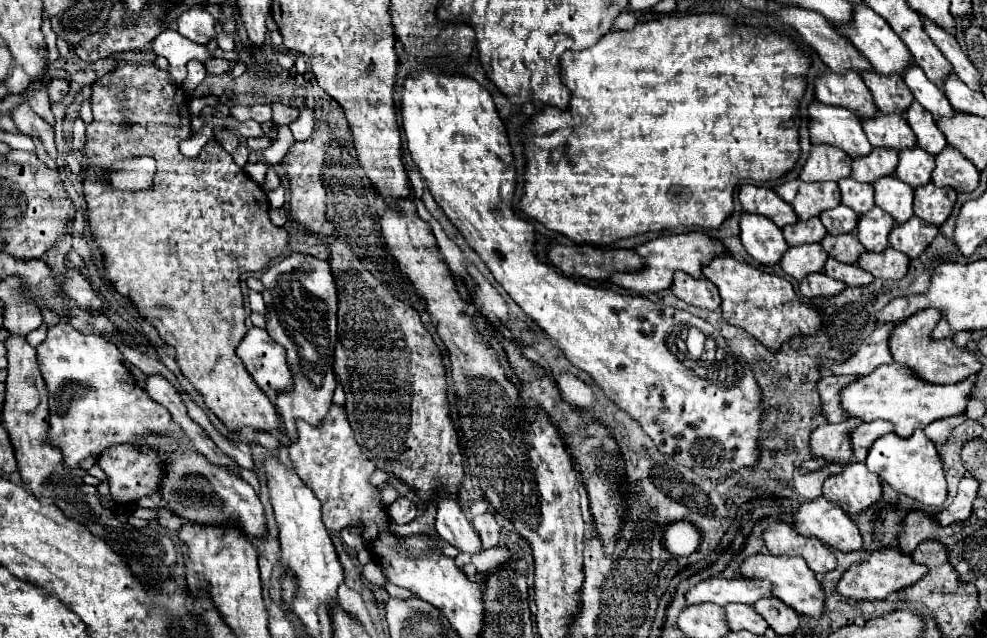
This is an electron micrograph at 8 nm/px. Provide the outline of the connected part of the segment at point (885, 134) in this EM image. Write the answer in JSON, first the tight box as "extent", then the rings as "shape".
{"extent":[861,114,915,150],"shape":[[[877,114],[875,118],[861,120],[861,124],[863,124],[863,130],[865,130],[865,134],[873,146],[887,146],[887,148],[895,148],[895,150],[915,146],[915,134],[907,126],[905,118],[901,118],[899,114]]]}

